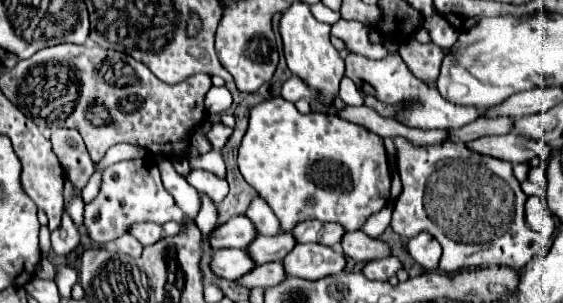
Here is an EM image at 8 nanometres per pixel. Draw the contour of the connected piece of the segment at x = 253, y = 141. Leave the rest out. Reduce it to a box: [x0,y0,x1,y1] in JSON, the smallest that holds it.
[238,96,390,232]

